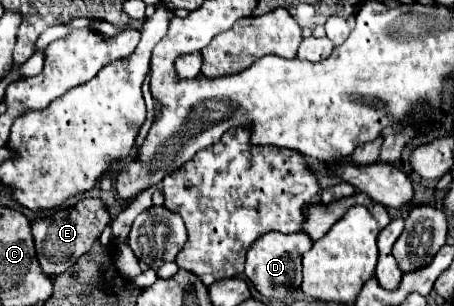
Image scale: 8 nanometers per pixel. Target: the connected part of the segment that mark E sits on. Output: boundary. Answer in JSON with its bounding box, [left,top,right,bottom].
[33,198,109,276]

